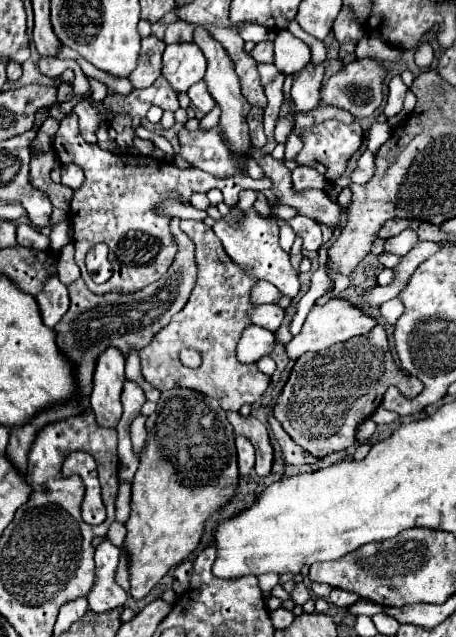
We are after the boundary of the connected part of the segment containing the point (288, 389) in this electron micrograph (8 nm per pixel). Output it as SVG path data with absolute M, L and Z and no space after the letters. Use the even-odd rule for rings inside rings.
M375 325L367 335L333 345L323 353L307 353L295 361L275 401L275 419L297 445L313 457L325 457L355 443L357 427L375 413L389 385L397 385L407 399L417 397L423 389L419 379L409 379L395 365L387 333L381 325Z

